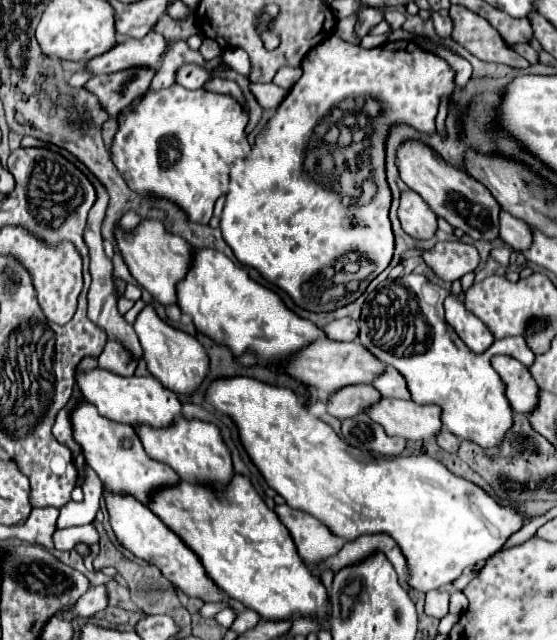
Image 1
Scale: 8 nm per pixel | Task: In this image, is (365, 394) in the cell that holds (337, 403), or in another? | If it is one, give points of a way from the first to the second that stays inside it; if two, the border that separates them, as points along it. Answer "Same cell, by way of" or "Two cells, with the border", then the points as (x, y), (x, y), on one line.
Same cell, by way of (351, 391)

